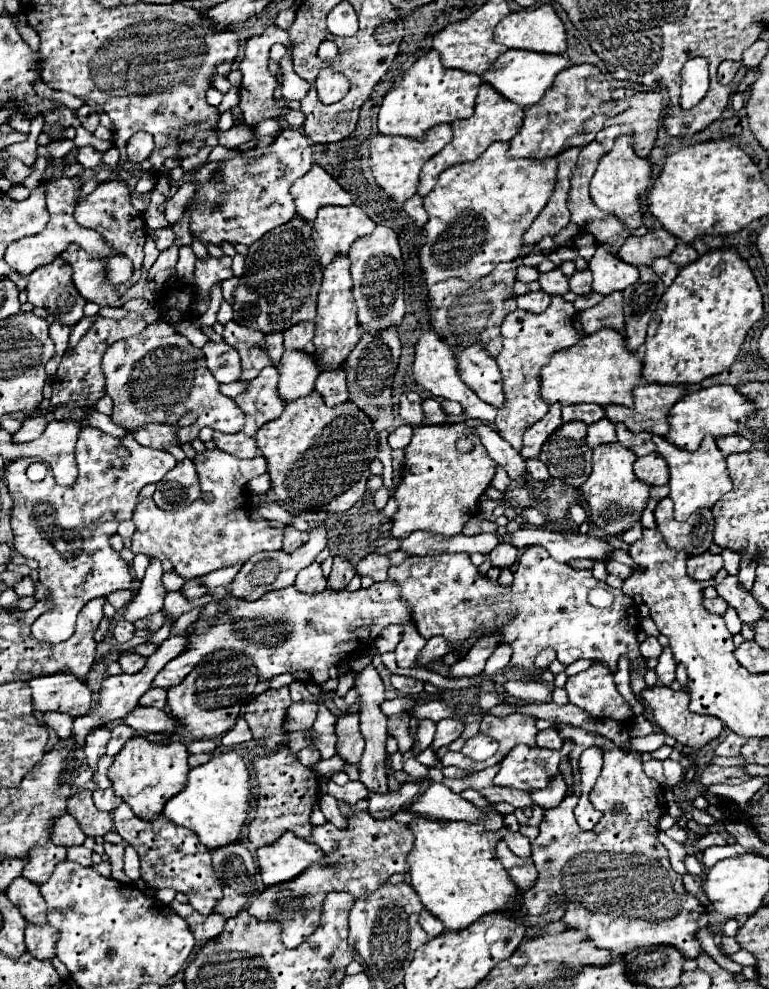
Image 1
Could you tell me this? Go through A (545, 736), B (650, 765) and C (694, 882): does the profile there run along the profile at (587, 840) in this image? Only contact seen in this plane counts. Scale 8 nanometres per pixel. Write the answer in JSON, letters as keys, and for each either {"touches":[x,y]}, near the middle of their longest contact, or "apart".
{"A":{"touches":[559,732]},"B":{"touches":[646,773]},"C":{"touches":[684,888]}}

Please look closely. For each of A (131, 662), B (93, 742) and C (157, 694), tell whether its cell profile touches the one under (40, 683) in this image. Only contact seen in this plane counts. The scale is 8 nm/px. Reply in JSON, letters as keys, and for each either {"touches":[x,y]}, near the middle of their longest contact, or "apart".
{"A":"apart","B":"apart","C":"apart"}

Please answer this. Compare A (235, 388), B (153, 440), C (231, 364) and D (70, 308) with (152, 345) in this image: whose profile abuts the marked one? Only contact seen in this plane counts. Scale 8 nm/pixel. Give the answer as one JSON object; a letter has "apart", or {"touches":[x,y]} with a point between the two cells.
{"A":{"touches":[225,393]},"B":{"touches":[154,423]},"C":{"touches":[208,366]},"D":"apart"}

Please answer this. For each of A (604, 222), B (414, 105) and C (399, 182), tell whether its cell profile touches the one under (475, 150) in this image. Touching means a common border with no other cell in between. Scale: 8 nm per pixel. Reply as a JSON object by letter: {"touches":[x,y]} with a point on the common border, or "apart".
{"A":"apart","B":{"touches":[474,106]},"C":{"touches":[433,156]}}

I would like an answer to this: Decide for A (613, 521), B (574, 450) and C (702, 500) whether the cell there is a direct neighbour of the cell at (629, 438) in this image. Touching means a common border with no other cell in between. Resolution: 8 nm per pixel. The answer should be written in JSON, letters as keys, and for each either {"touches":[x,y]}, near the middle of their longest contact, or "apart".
{"A":{"touches":[628,448]},"B":"apart","C":{"touches":[653,442]}}

